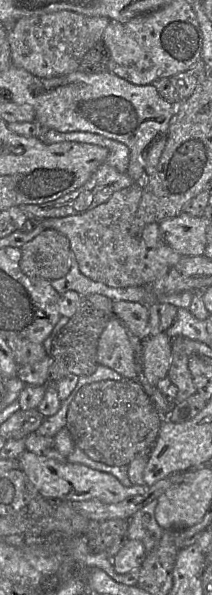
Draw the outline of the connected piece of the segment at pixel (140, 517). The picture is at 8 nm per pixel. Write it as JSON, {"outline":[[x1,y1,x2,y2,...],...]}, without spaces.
{"outline":[[157,500,150,502,128,519,126,538,140,540,144,544,146,555,157,546,163,533,155,517,157,502]]}

